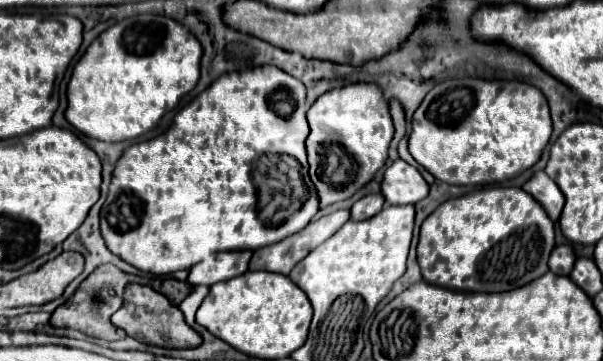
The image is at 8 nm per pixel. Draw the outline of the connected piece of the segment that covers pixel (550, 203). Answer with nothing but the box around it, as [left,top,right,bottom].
[523,171,563,221]

